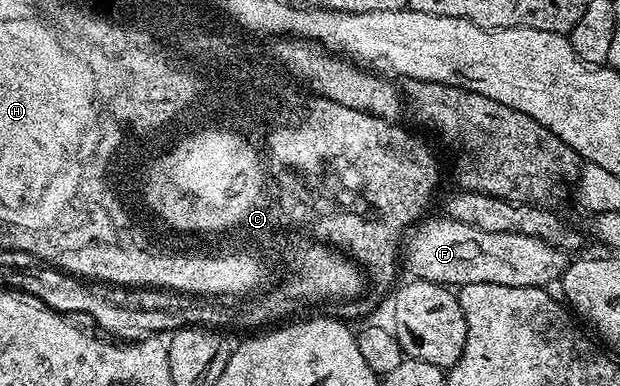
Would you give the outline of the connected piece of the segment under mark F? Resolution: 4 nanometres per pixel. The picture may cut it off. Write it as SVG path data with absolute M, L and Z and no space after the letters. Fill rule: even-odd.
M424 217L408 228L402 242L402 267L411 278L425 279L431 283L465 287L468 283L493 283L494 285L514 285L515 287L547 288L563 276L568 268L569 256L552 247L536 236L524 236L520 232L484 232L482 229L459 223L450 218Z

